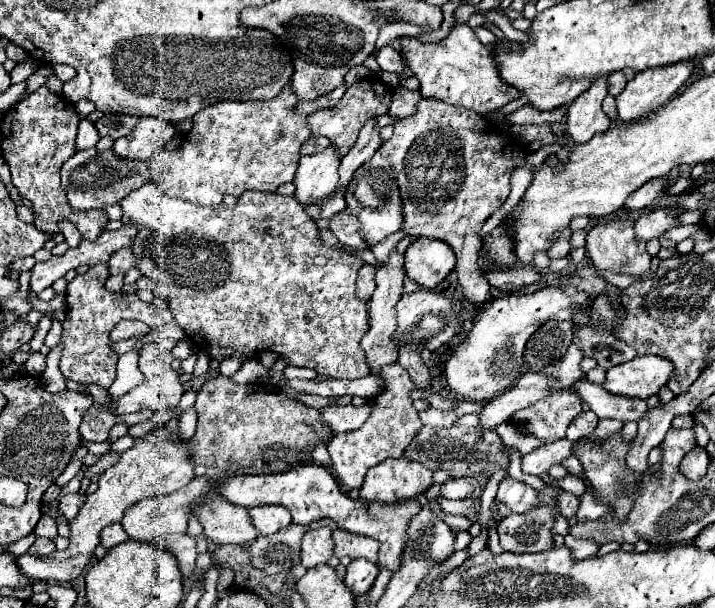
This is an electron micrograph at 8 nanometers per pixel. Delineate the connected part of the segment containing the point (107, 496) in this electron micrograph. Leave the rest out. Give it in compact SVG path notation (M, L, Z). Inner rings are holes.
M164 426L154 432L138 438L136 444L122 452L120 460L108 468L100 480L98 490L88 494L80 512L68 522L70 528L70 546L66 550L54 550L50 556L30 556L24 554L18 558L18 566L22 574L36 580L54 580L54 582L70 582L82 574L90 558L94 556L94 548L100 544L100 532L114 522L120 522L124 512L146 496L164 496L184 488L194 478L194 466L190 464L190 452L186 444L180 440L178 432L168 434Z

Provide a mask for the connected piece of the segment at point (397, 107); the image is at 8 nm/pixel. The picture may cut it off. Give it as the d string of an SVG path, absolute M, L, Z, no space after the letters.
M404 86L396 88L394 102L392 102L390 110L388 110L388 116L394 116L394 118L406 118L406 116L410 116L412 112L416 112L418 100L422 100L422 94L418 90L410 92Z

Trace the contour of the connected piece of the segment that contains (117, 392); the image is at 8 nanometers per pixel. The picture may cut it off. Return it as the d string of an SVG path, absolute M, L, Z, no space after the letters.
M148 334L146 338L142 338L142 340L136 344L136 348L134 348L132 352L120 356L120 360L118 360L118 370L116 370L116 380L114 380L114 384L108 388L108 392L110 392L112 398L118 398L118 396L126 394L130 388L142 384L144 374L138 370L138 350L140 350L146 342L152 342L152 340L156 340L156 336L154 336L154 334Z

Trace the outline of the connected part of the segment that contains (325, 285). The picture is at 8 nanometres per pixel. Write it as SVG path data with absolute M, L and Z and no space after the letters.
M148 180L142 188L130 192L126 198L120 200L120 206L124 210L124 214L130 218L130 222L134 222L134 228L138 228L138 236L134 236L134 246L130 246L130 250L134 252L134 256L138 256L138 264L136 268L152 278L156 282L156 286L162 288L162 294L168 300L168 308L174 314L174 320L180 324L180 328L186 332L186 336L200 348L200 350L208 350L212 348L210 358L216 358L218 362L224 360L226 356L238 356L238 354L256 354L256 352L264 352L264 350L272 350L278 352L286 364L298 366L298 368L314 368L318 370L318 374L326 376L326 378L362 378L368 376L370 370L366 366L366 356L360 348L360 340L364 336L364 332L368 332L368 304L364 300L360 300L356 296L356 274L360 270L360 266L364 264L358 256L344 252L342 248L330 248L320 240L320 230L316 226L314 220L308 218L306 210L294 200L294 196L278 196L272 192L244 192L236 206L226 206L220 204L216 206L196 206L190 204L182 198L170 198L164 194L164 190L154 182Z

